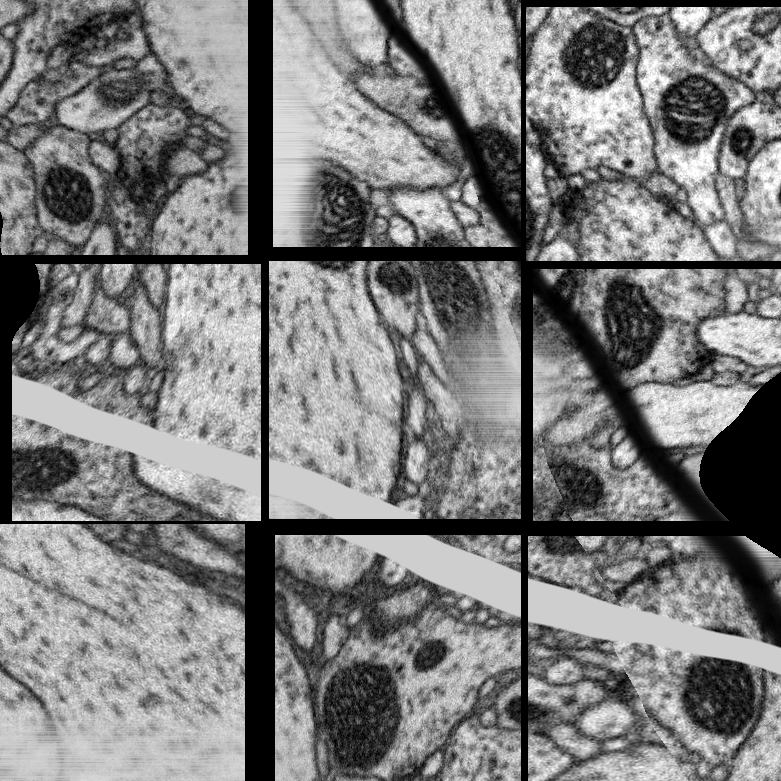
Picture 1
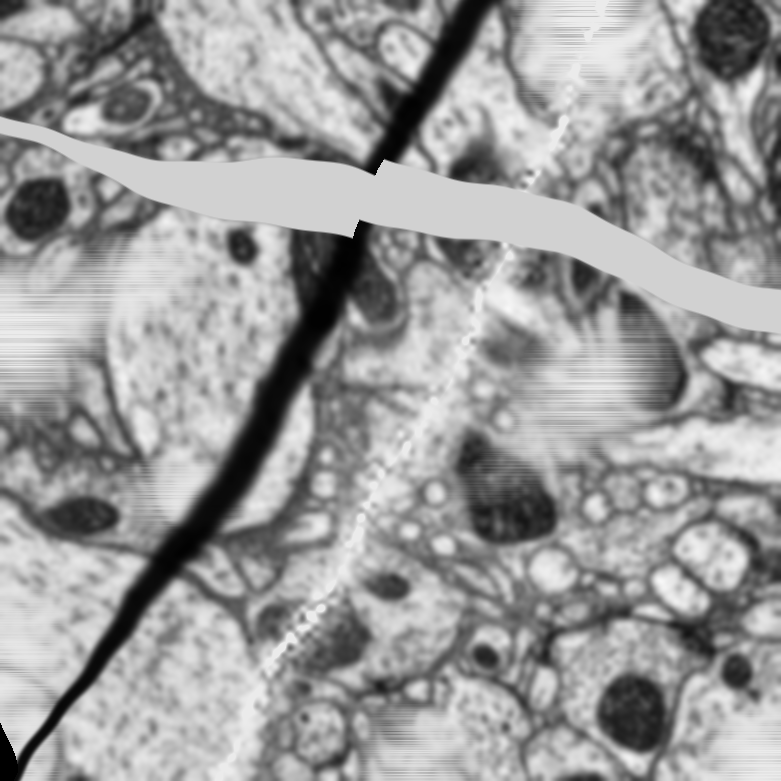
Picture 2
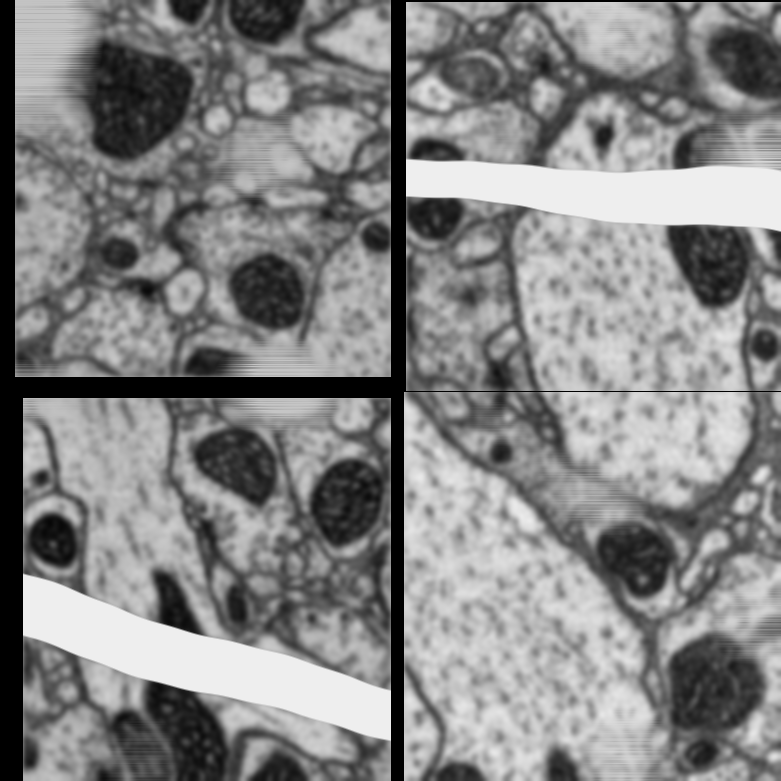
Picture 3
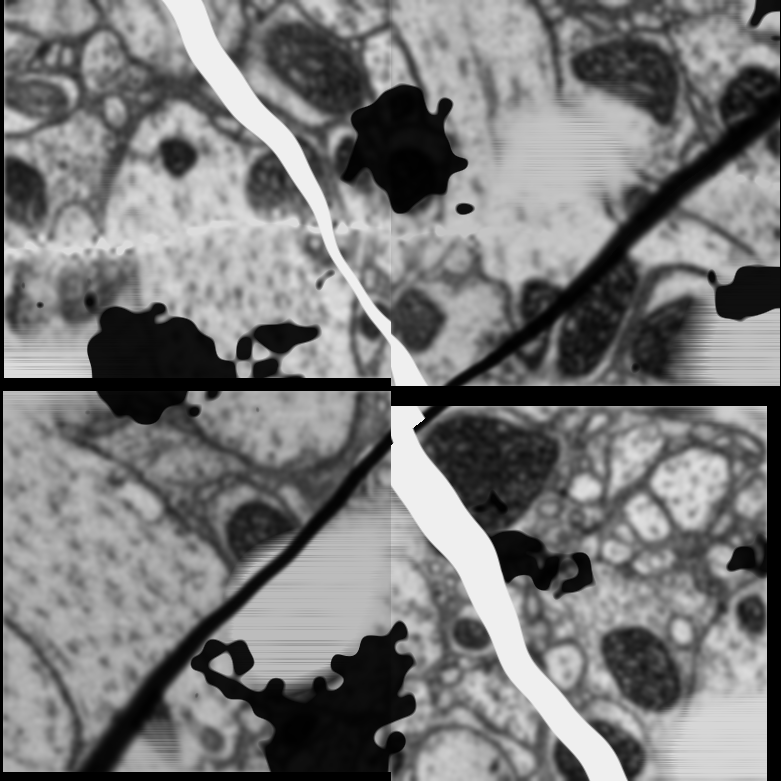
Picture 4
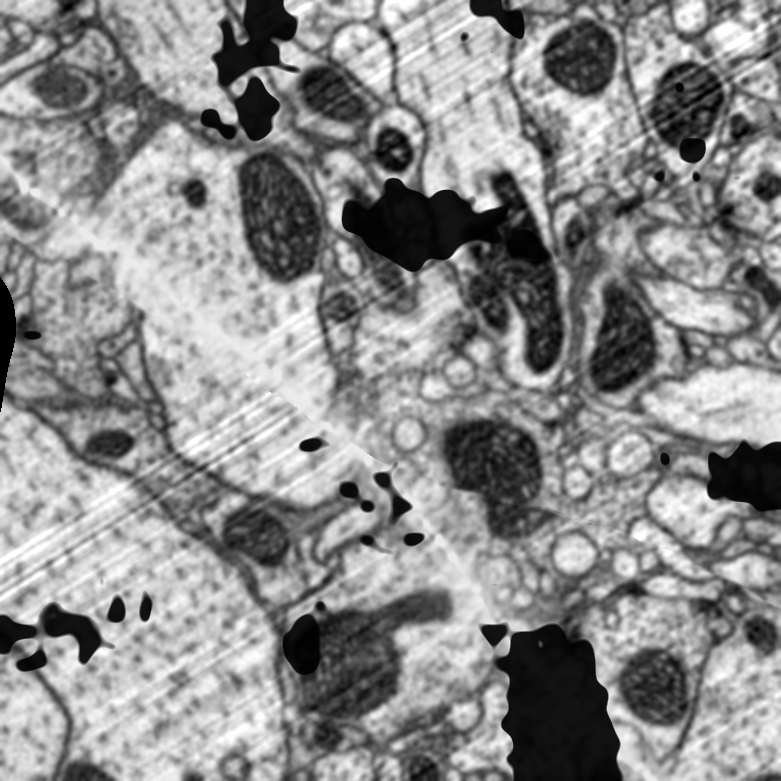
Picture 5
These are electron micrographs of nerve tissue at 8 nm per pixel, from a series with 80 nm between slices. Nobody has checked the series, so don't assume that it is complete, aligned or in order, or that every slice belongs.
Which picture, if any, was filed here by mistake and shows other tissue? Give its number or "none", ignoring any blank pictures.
none

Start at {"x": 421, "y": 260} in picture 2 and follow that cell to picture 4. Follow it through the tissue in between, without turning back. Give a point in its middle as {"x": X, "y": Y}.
{"x": 447, "y": 334}

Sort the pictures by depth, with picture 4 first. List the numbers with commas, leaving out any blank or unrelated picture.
4, 3, 5, 2, 1

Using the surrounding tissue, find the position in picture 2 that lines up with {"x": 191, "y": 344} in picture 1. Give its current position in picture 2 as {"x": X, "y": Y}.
{"x": 156, "y": 436}

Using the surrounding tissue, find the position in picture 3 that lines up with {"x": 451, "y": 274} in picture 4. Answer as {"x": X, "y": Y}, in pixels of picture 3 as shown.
{"x": 61, "y": 700}

